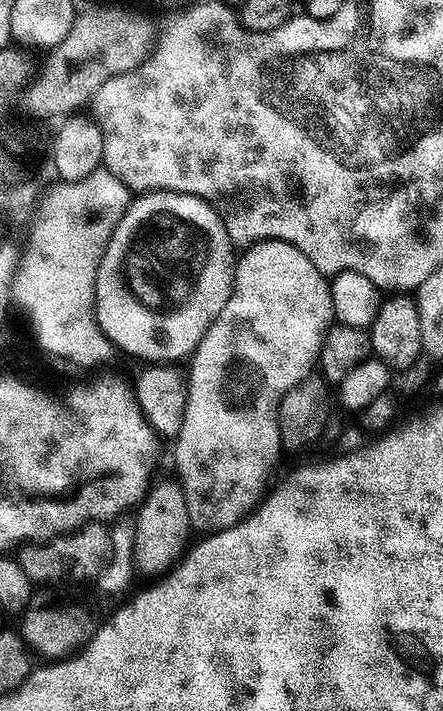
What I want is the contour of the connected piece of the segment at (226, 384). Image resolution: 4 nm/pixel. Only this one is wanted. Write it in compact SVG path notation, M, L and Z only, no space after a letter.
M262 240L258 244L245 247L243 252L244 257L241 255L236 261L236 275L232 281L232 293L222 310L222 314L218 314L218 318L208 327L202 342L190 357L192 373L189 371L186 376L188 381L186 414L182 418L180 433L174 438L176 464L181 470L178 479L184 486L192 523L197 529L204 528L200 530L219 530L234 526L237 522L243 520L245 516L252 515L256 505L260 503L266 489L269 487L268 475L271 474L276 459L282 456L280 423L278 422L278 410L282 398L286 394L290 394L290 390L294 390L294 386L298 386L308 379L310 373L317 367L320 359L320 347L324 341L324 333L334 323L329 277L323 276L314 266L314 262L310 262L310 258L306 258L306 254L302 254L302 250L298 250L281 240Z

